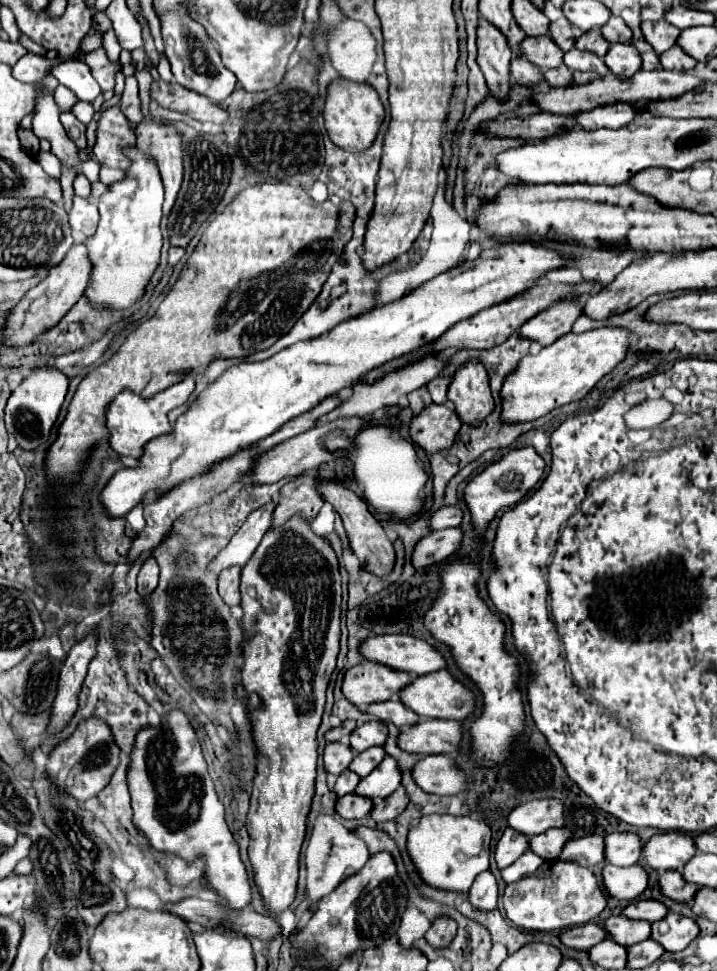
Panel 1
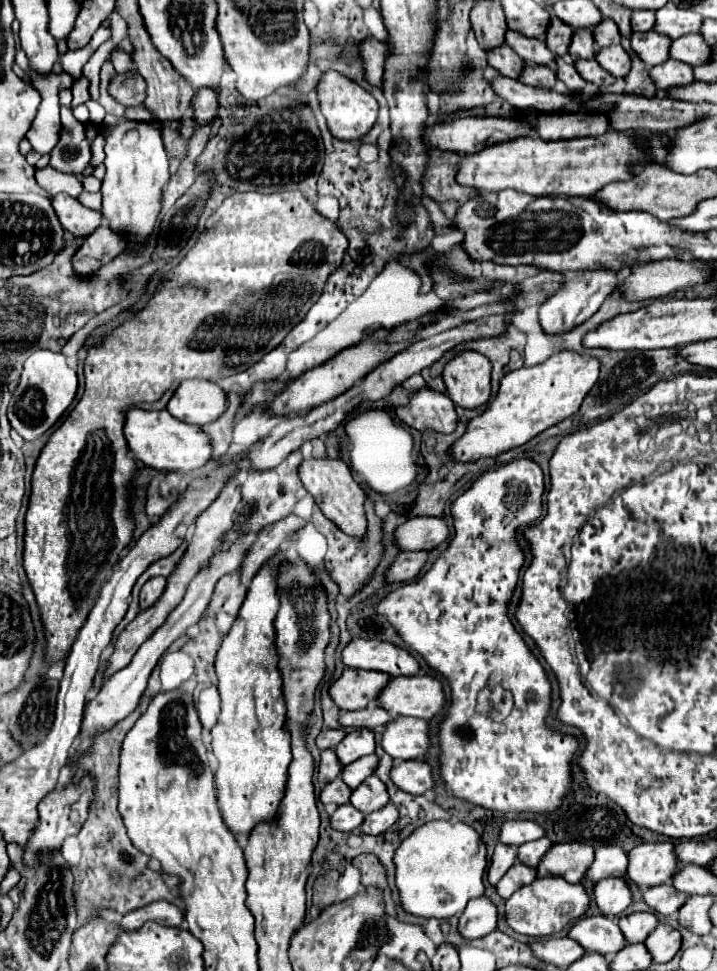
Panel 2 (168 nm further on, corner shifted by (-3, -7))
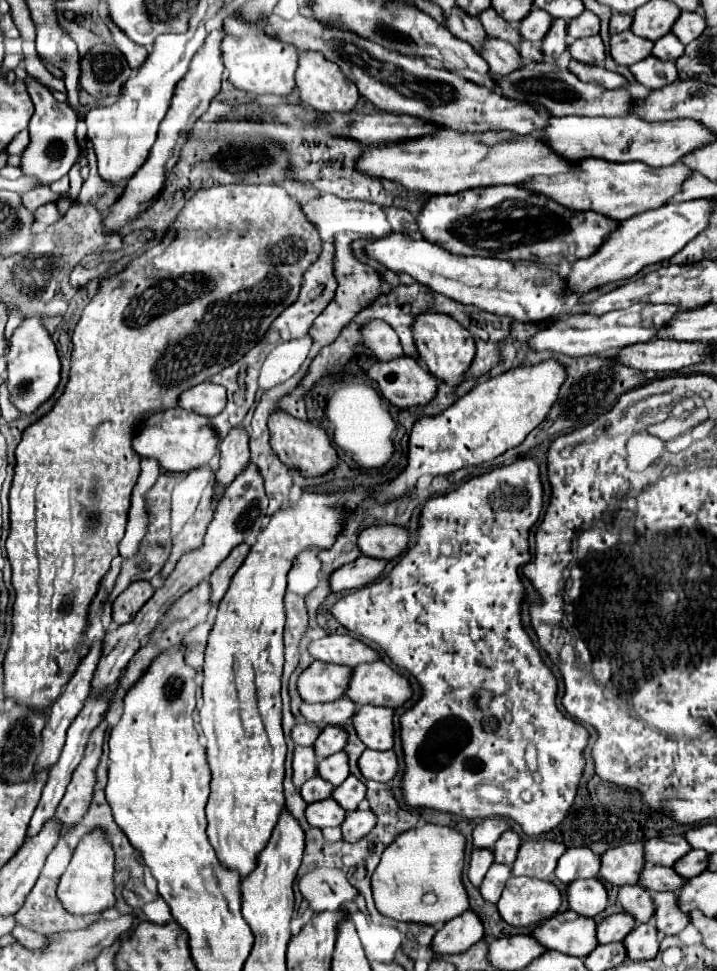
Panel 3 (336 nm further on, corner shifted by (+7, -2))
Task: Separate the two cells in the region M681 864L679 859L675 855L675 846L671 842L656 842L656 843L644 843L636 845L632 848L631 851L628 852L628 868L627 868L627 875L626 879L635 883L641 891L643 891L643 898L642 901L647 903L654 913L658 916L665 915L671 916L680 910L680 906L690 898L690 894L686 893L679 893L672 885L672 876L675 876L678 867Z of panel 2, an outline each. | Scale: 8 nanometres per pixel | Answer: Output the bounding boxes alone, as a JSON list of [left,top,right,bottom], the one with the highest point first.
[[626,842,681,891],[642,884,690,916]]

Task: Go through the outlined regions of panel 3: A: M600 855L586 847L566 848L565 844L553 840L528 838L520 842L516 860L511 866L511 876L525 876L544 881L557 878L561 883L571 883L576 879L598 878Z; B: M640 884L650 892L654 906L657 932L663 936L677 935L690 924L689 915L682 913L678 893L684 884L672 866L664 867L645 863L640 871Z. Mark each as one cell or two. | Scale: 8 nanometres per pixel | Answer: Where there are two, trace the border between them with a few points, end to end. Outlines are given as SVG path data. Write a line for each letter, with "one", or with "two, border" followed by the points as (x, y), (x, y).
A: two, border (566, 848), (556, 861), (553, 871), (554, 878)
B: two, border (650, 893), (672, 891), (677, 894)

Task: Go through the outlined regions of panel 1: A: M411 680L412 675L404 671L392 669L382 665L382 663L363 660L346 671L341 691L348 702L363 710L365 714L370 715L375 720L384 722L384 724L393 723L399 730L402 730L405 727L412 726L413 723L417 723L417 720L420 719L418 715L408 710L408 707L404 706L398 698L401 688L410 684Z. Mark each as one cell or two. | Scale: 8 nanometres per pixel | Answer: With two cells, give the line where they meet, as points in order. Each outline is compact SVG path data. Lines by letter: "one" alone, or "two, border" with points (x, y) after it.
A: two, border (397, 697), (371, 702), (362, 709)

